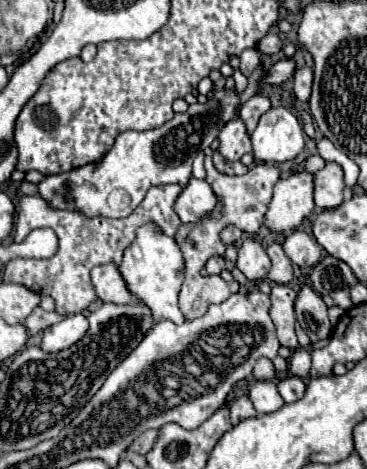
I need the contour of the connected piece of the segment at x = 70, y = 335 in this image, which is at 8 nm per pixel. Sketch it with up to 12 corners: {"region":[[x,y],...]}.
{"region":[[82,313],[68,315],[44,331],[40,347],[58,353],[88,331]]}

